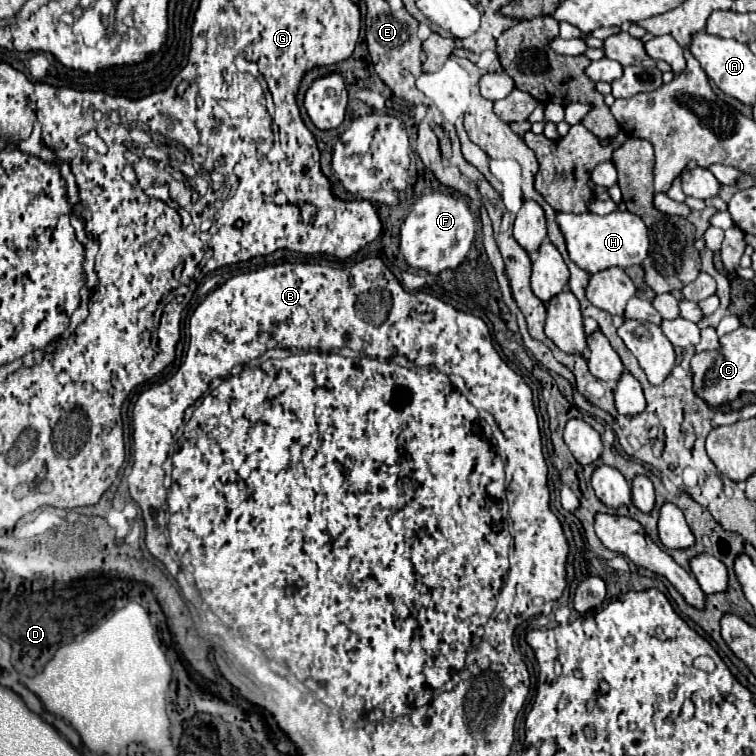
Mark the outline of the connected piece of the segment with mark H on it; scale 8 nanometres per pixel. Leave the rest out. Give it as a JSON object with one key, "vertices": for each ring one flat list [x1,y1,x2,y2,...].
{"vertices":[[615,211,605,217,595,213,559,213,557,223,565,235,571,261,587,273,599,273,611,267,625,269,631,265,641,265,649,253,647,227,637,215,629,211]]}

